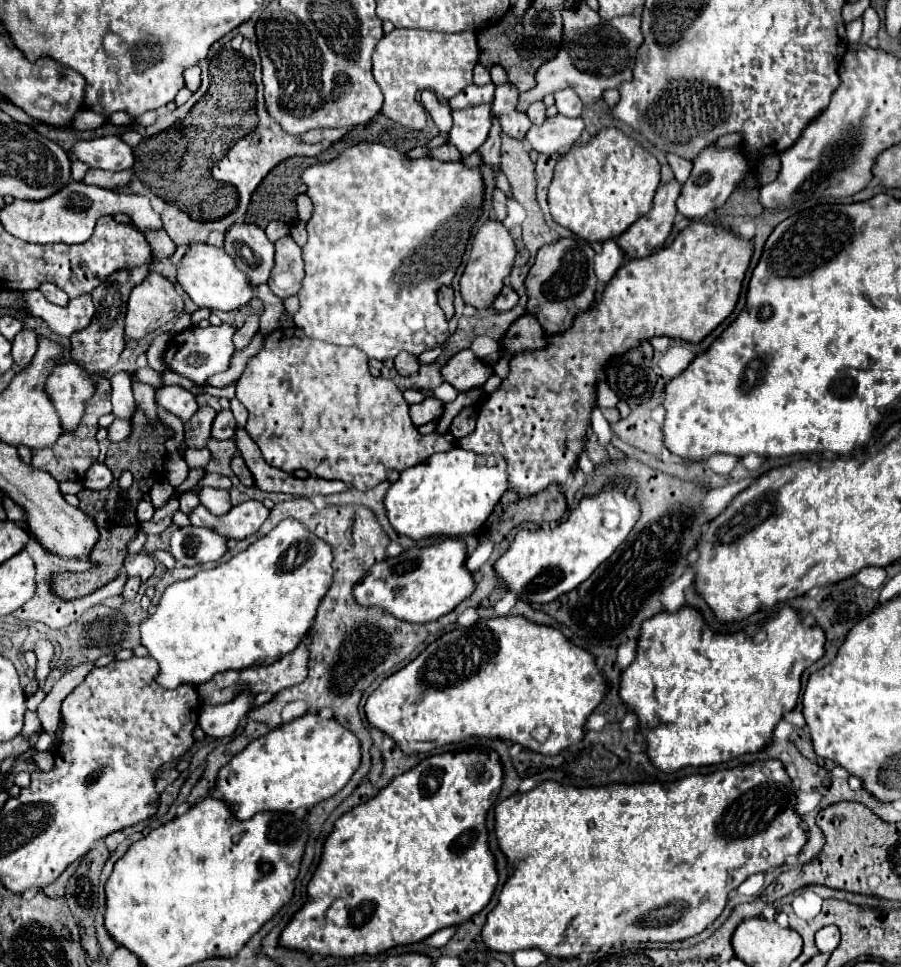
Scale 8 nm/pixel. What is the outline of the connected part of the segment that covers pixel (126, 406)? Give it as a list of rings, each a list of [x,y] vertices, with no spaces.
[[[117,371],[111,377],[111,403],[113,403],[113,413],[115,417],[131,419],[135,411],[135,401],[133,401],[133,391],[131,391],[131,379],[129,373]]]

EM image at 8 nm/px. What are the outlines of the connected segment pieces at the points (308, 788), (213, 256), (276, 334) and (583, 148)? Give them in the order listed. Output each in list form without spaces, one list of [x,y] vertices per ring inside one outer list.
[[[305,713],[303,717],[283,723],[281,727],[269,731],[269,735],[263,735],[261,739],[249,743],[245,751],[235,755],[231,763],[227,763],[227,767],[219,771],[215,789],[229,803],[233,815],[245,821],[259,811],[293,813],[299,807],[309,809],[319,801],[325,801],[333,797],[337,791],[341,791],[347,785],[347,781],[353,777],[353,773],[359,769],[359,765],[361,765],[361,741],[347,727],[343,727],[337,719],[321,719],[317,713]]]
[[[193,243],[189,247],[189,251],[185,253],[183,261],[179,263],[177,267],[177,281],[181,283],[181,287],[187,291],[187,295],[193,299],[195,305],[199,307],[207,307],[211,311],[235,311],[235,309],[241,309],[245,307],[251,299],[257,299],[257,297],[251,297],[253,295],[253,287],[247,279],[247,275],[243,271],[237,269],[237,265],[233,263],[233,259],[225,253],[225,249],[217,249],[217,247],[211,247],[211,245],[205,245],[205,243]]]
[[[299,327],[277,329],[265,337],[263,349],[247,363],[237,383],[235,397],[249,411],[245,431],[259,445],[269,465],[287,473],[305,469],[313,477],[353,483],[359,491],[379,485],[391,471],[401,473],[439,451],[451,451],[455,447],[455,437],[451,439],[451,433],[421,435],[417,431],[409,419],[403,393],[391,379],[371,377],[365,353],[355,347],[333,347],[313,341]]]
[[[605,127],[595,137],[591,137],[585,145],[571,147],[571,151],[557,161],[553,181],[549,185],[551,215],[559,225],[571,229],[575,235],[591,243],[615,239],[653,207],[653,195],[661,181],[659,171],[661,171],[659,161],[639,141],[627,137],[617,127]]]

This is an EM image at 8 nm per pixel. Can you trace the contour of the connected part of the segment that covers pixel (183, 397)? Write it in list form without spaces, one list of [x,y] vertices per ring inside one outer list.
[[[163,385],[157,391],[157,401],[167,411],[177,415],[183,423],[187,423],[193,417],[193,413],[199,409],[199,405],[195,401],[195,395],[187,389],[183,389],[181,385]]]

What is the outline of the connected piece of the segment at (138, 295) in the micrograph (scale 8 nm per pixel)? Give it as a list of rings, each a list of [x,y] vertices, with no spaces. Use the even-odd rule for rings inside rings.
[[[147,275],[145,281],[131,291],[125,315],[125,337],[141,339],[165,327],[181,313],[183,299],[175,291],[175,285],[163,275]]]

